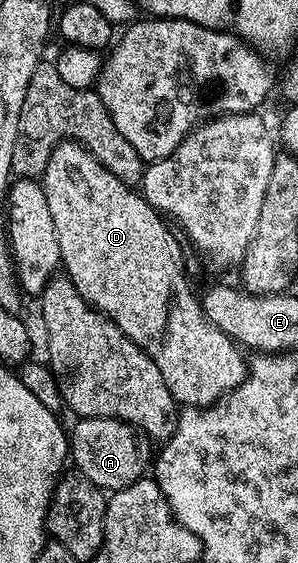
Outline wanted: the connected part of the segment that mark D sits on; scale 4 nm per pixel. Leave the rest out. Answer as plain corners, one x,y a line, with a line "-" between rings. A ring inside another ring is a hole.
69,139
59,141
52,151
48,167
40,175
40,184
48,199
48,211
52,211
65,276
93,309
116,323
116,327
160,367
160,375
164,375
164,383
179,406
215,405
231,393
246,377
247,358
242,358
243,350
236,342
204,315
199,294
190,290
190,281
186,278
183,242
174,238
175,230
167,224
163,214
150,206
137,188
112,175
85,145

